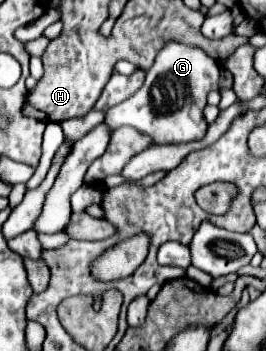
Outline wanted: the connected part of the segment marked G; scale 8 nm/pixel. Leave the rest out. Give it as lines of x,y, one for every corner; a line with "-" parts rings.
167,41
157,53
155,63
145,71
145,83
141,89
117,107
111,107
103,123
109,131
129,125
141,135
151,137
153,143
165,145
201,139
207,131
207,121
203,117
207,95
209,91
219,91
219,79
221,65
203,49
179,41

